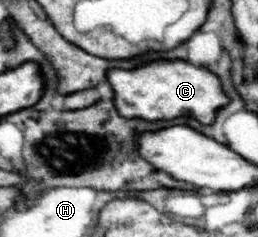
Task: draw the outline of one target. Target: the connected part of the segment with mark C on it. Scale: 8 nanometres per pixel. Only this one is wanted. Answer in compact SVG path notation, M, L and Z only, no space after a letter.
M151 60L133 70L113 68L107 72L107 82L115 92L113 102L123 118L143 118L155 122L193 116L201 124L211 124L217 110L229 102L221 90L219 78L213 72L185 60Z

